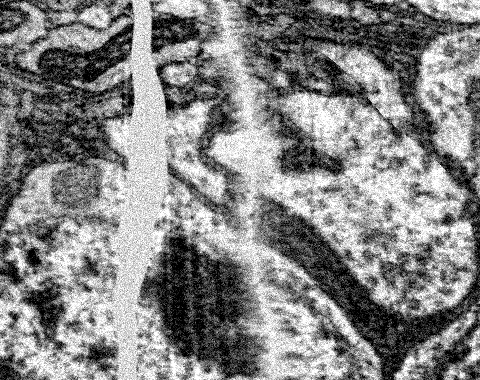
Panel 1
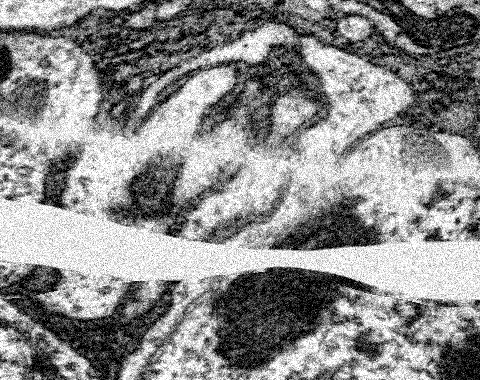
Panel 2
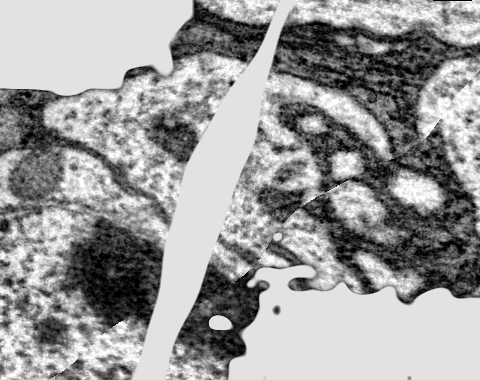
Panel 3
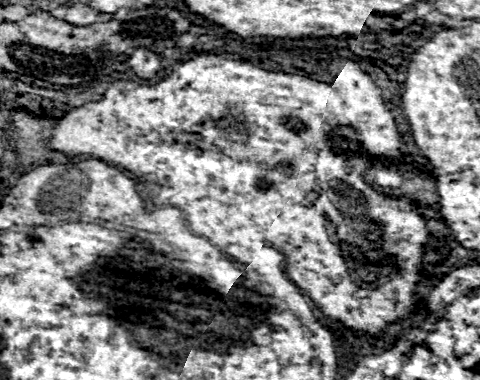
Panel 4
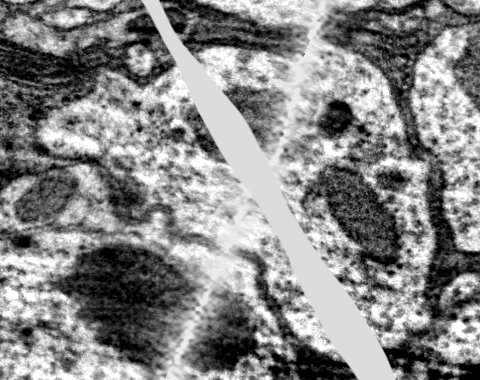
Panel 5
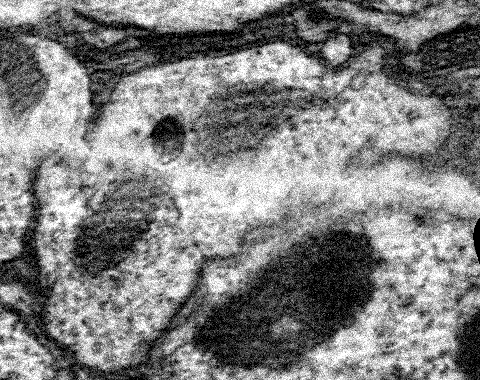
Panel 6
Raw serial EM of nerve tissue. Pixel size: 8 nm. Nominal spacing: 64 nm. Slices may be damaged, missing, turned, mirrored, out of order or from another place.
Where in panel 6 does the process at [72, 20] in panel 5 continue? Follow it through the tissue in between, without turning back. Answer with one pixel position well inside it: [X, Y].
[399, 4]

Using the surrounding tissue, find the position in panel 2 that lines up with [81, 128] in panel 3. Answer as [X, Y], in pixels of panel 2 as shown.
[385, 109]

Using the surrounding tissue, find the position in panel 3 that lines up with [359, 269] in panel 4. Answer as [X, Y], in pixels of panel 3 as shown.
[380, 280]

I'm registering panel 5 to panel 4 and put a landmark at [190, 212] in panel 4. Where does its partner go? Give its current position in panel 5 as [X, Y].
[182, 213]

